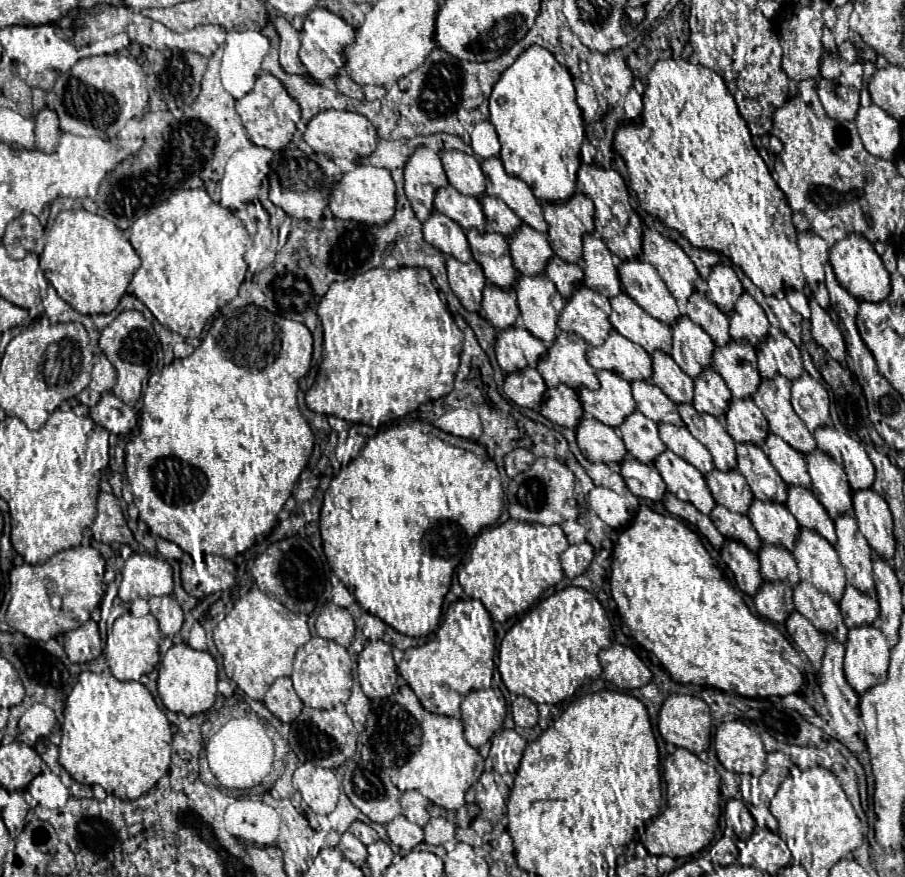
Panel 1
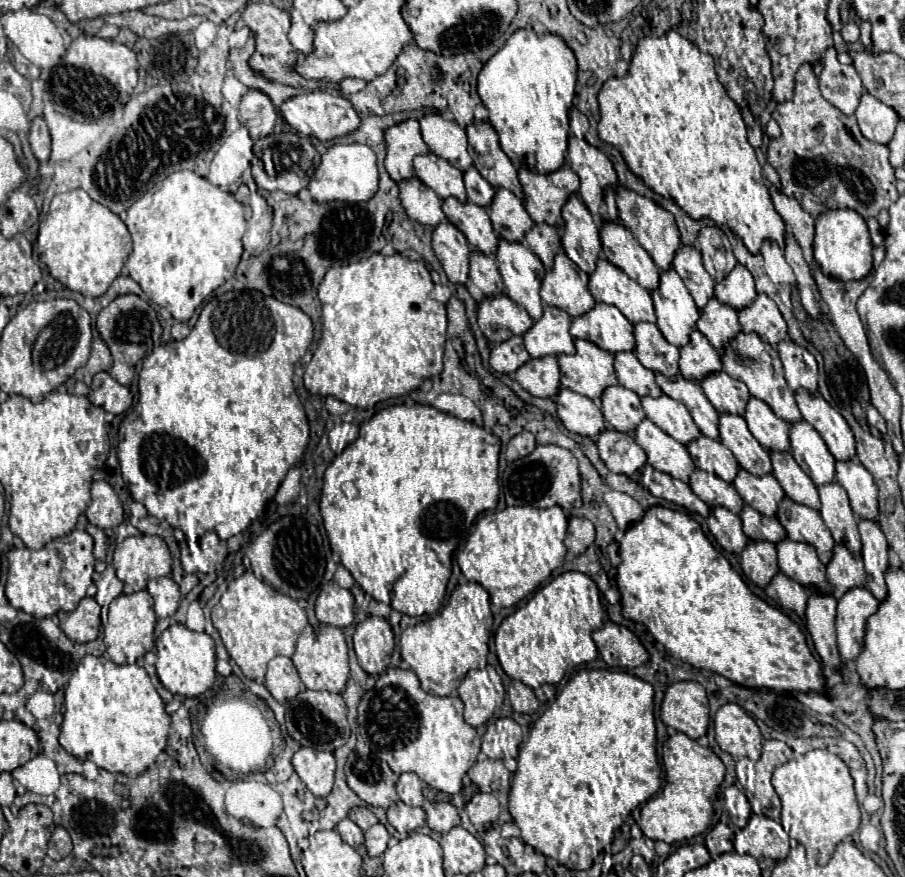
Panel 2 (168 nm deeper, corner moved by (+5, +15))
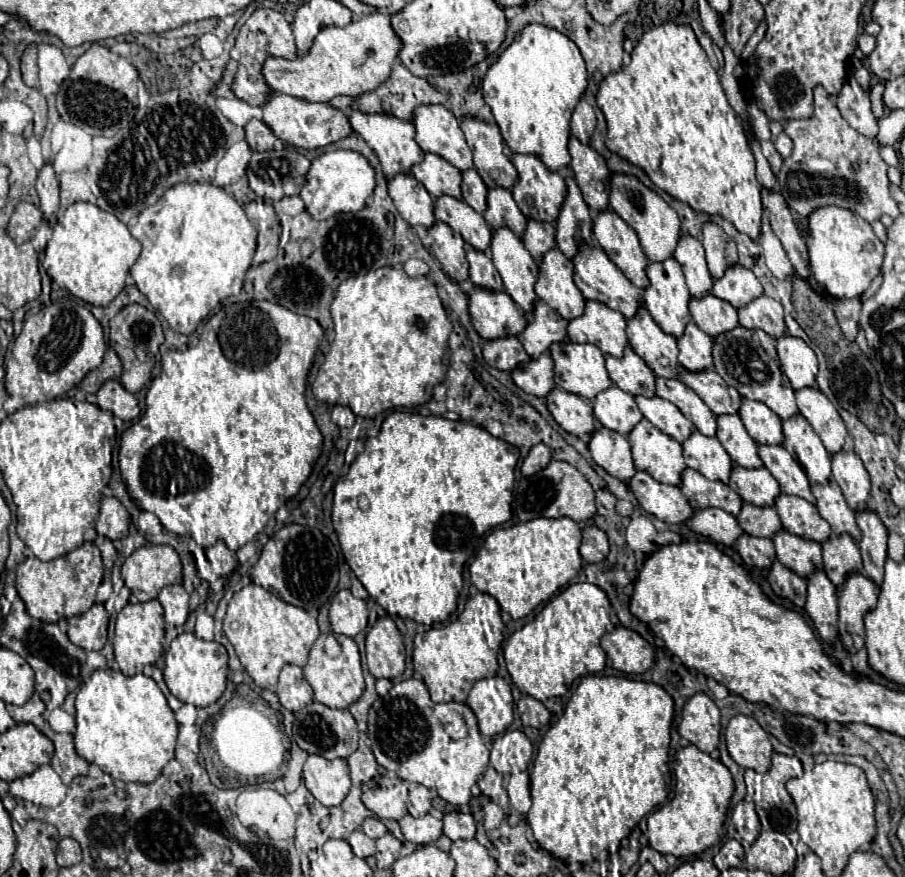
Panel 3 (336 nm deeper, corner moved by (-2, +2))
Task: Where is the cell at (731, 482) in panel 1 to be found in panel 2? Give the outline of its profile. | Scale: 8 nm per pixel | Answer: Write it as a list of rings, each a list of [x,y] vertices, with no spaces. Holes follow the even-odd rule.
[[[700,434],[686,448],[698,470],[716,474],[726,482],[734,480],[734,476],[738,472],[738,462],[736,462],[734,454],[720,440],[712,440],[712,438]]]

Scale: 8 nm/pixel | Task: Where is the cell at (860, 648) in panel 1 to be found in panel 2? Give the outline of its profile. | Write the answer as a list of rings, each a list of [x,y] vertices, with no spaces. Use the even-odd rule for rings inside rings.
[[[864,586],[850,588],[836,608],[836,632],[838,650],[842,660],[854,660],[864,646],[864,624],[872,612],[876,612],[878,600]]]

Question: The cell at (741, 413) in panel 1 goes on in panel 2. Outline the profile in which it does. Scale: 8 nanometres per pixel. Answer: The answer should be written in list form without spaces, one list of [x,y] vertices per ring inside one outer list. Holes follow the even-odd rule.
[[[718,370],[704,376],[700,386],[704,388],[706,398],[718,412],[744,414],[746,402],[750,400],[750,392],[740,380],[734,380],[724,370]]]

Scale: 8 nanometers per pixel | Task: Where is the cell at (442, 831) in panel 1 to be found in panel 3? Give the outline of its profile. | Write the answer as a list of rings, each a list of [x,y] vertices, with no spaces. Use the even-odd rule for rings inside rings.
[[[459,811],[447,813],[443,817],[443,835],[447,835],[451,841],[473,839],[473,835],[475,835],[473,815],[465,815],[465,813],[459,813]]]

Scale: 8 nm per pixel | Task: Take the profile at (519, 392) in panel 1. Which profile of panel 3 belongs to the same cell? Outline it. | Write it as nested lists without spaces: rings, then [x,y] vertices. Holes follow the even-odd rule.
[[[507,337],[507,339],[487,341],[483,347],[483,359],[495,369],[511,373],[517,365],[529,363],[531,357],[525,353],[517,337]]]

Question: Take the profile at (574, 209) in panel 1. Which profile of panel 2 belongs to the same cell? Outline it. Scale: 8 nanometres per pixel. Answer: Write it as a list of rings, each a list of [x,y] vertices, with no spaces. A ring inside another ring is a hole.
[[[522,162],[518,168],[518,178],[524,190],[522,202],[530,218],[550,226],[562,226],[560,210],[580,186],[576,172],[572,172],[568,166],[562,166],[550,174],[536,174]]]

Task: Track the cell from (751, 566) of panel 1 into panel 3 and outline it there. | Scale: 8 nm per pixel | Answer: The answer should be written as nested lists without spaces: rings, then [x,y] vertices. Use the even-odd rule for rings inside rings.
[[[701,509],[691,521],[687,521],[687,527],[699,535],[723,543],[725,547],[733,547],[743,535],[737,519],[723,509]]]

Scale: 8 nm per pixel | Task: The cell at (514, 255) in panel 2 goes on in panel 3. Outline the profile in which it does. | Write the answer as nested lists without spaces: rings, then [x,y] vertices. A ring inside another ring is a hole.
[[[507,227],[493,231],[491,255],[503,279],[505,291],[525,313],[533,313],[537,301],[535,283],[539,277],[539,265],[523,247],[521,239],[515,237]]]

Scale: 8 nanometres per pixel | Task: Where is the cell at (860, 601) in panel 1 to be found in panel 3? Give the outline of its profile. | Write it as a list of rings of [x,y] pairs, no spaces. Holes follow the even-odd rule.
[[[851,535],[831,537],[823,543],[823,565],[829,581],[839,587],[851,573],[859,573],[863,569],[861,553]]]

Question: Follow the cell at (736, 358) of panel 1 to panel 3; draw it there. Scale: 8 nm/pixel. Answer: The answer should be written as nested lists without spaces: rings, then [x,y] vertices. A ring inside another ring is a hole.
[[[707,295],[703,299],[691,299],[691,317],[697,323],[697,327],[713,339],[721,333],[739,327],[737,309],[731,303],[717,299],[715,295]]]

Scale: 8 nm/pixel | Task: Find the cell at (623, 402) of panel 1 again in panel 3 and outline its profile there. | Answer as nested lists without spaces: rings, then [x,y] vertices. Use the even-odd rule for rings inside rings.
[[[567,341],[565,353],[559,353],[559,345],[551,347],[551,355],[555,361],[555,385],[563,391],[569,391],[573,395],[579,395],[583,399],[593,401],[603,389],[609,389],[613,381],[609,379],[609,373],[605,369],[605,355],[597,345],[581,345],[581,343],[571,343]]]

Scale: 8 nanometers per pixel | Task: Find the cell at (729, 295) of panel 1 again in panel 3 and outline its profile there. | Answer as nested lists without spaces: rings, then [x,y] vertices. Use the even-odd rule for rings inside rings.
[[[707,223],[703,227],[701,243],[705,247],[707,265],[713,279],[721,279],[729,267],[737,265],[737,247],[733,239],[729,239],[729,235],[725,235],[725,231],[715,223]]]

